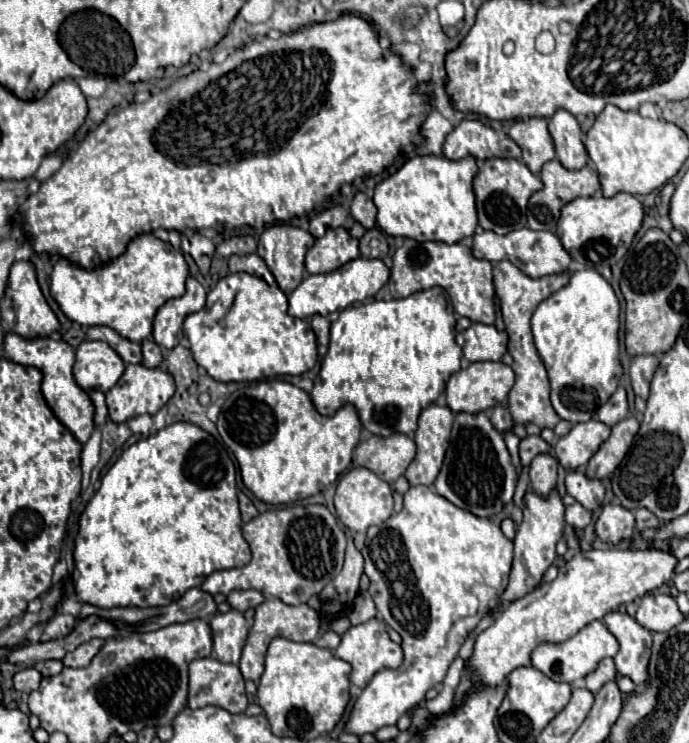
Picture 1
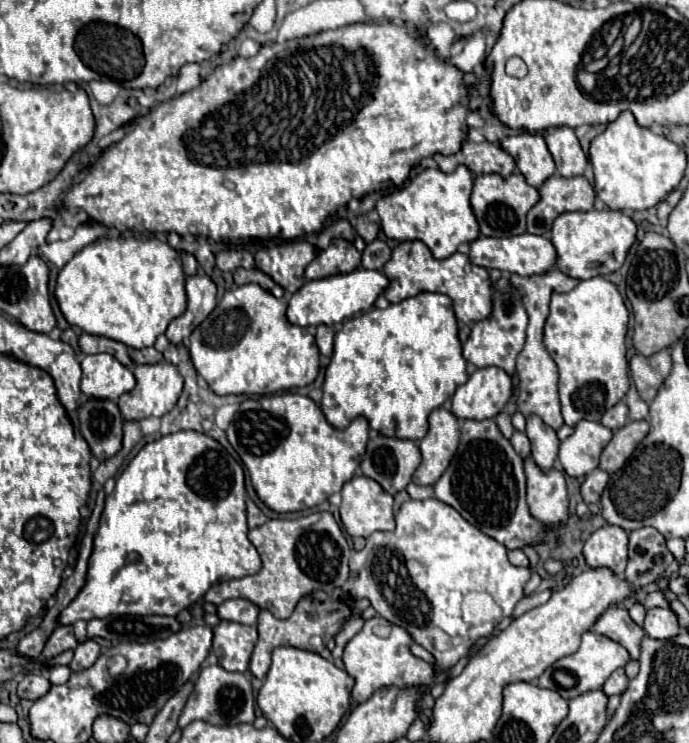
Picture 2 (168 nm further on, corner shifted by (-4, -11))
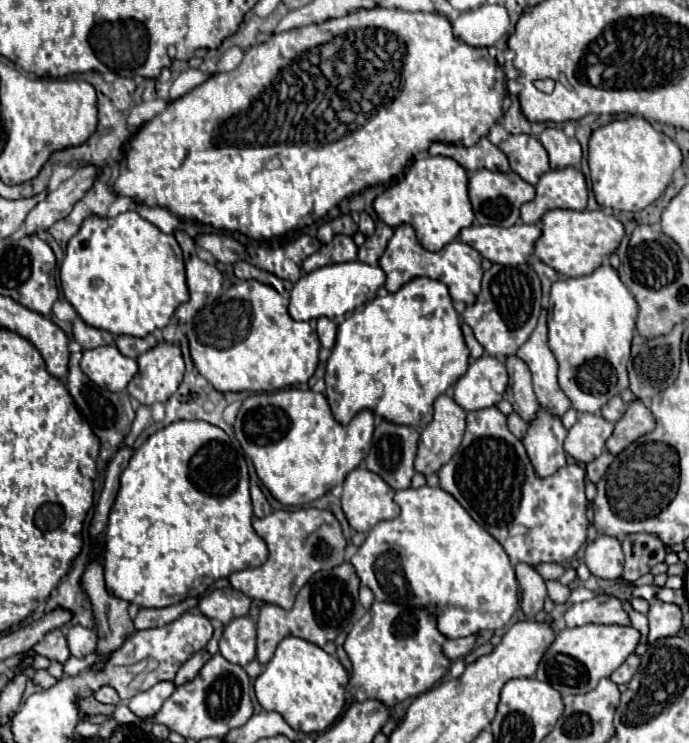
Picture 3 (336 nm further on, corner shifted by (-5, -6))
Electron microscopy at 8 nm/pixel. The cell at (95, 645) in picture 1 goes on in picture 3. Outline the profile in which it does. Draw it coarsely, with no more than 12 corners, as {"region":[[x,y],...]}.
{"region":[[69,628],[71,656],[83,658],[97,648],[95,630]]}

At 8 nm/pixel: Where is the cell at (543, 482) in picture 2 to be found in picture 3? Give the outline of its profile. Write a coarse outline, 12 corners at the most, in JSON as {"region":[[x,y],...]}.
{"region":[[539,408],[523,438],[539,478],[567,464],[567,430]]}

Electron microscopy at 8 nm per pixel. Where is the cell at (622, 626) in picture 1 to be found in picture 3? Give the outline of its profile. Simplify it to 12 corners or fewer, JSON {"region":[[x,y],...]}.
{"region":[[599,594],[573,604],[565,624],[631,626],[623,602]]}

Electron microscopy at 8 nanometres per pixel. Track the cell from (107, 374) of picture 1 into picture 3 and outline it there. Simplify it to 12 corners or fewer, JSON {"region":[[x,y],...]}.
{"region":[[115,346],[83,350],[81,370],[97,386],[121,392],[137,362]]}

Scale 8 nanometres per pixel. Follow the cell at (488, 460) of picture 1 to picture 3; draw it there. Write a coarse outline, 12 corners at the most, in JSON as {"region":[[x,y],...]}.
{"region":[[495,406],[467,414],[439,486],[511,564],[587,540],[585,470],[539,482]]}

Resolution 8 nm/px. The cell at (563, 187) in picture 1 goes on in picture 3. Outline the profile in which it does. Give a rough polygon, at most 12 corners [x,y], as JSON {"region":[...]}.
{"region":[[549,170],[521,220],[537,224],[553,208],[585,210],[581,170]]}

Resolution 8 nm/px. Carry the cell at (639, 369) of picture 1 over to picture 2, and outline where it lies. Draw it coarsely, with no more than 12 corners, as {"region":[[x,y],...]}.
{"region":[[670,349],[630,359],[640,397],[652,403],[672,369]]}

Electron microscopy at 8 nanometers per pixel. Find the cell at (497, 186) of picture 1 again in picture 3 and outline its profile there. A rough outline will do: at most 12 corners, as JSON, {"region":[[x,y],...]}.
{"region":[[515,172],[469,178],[475,220],[515,226],[535,188]]}

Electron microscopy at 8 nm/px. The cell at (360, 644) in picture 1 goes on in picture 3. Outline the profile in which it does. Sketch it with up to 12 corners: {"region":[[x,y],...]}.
{"region":[[373,602],[343,648],[355,700],[395,706],[447,672],[431,610]]}

